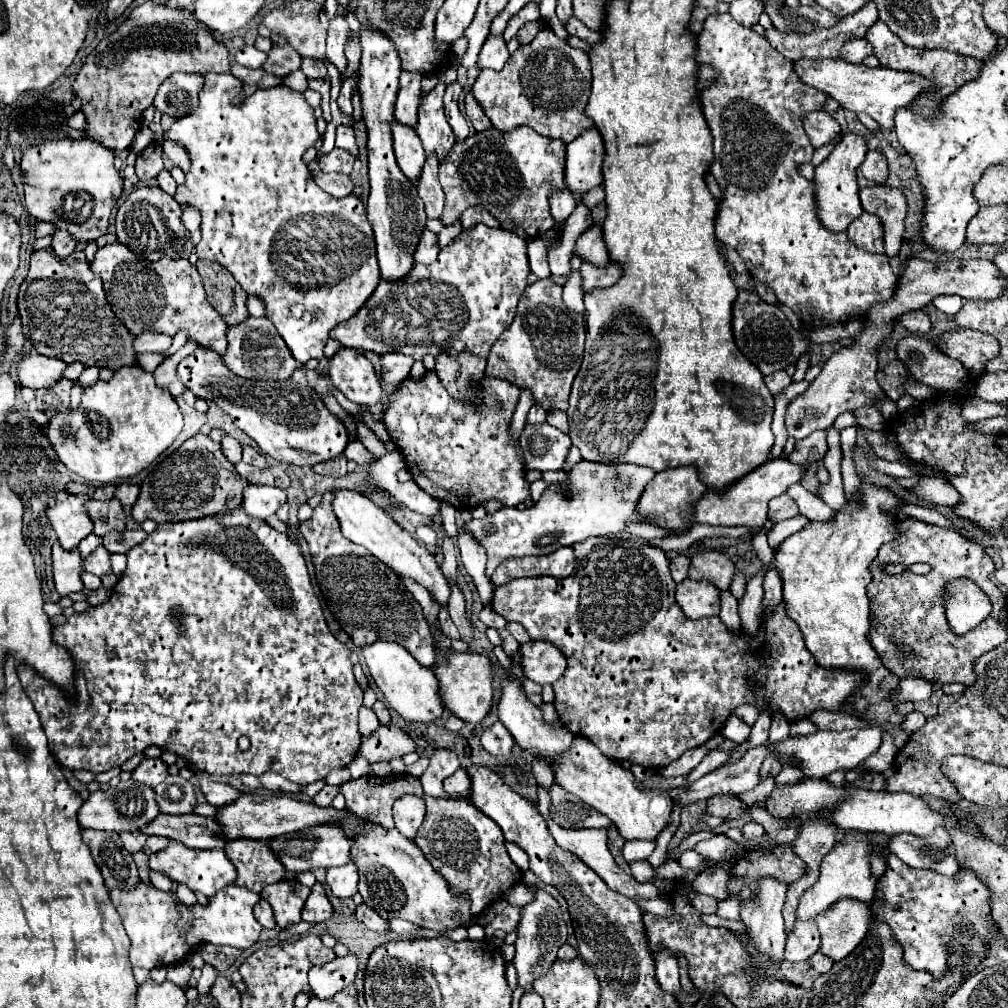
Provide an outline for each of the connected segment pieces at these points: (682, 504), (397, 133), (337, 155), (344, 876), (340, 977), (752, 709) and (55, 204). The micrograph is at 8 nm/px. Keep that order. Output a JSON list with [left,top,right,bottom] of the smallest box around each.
[[638,466,706,532],[392,122,426,184],[320,148,354,174],[326,864,358,900],[308,954,358,1000],[736,704,760,726],[20,140,122,242]]

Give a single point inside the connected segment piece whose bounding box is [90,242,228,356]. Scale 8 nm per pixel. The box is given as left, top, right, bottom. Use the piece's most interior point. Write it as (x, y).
(167, 296)

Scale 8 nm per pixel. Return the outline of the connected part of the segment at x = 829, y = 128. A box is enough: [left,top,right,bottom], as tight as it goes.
[804,112,840,148]

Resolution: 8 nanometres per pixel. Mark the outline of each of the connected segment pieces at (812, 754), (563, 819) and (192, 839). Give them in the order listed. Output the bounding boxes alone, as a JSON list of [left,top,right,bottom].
[[772,728,882,778],[550,784,612,828],[144,814,226,848]]

